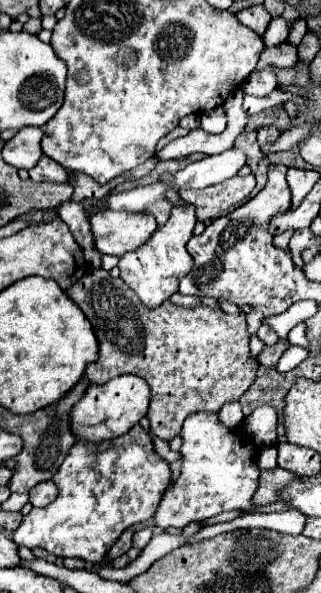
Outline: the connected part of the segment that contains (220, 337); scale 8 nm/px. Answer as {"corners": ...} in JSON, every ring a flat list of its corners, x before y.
{"corners":[[104,269,90,271,88,275,84,275,84,279,80,279,80,283,76,283,66,293,84,311,98,339,100,353,98,359,86,367,88,381,102,385,124,373,132,373,146,379,152,389,150,433,154,437,170,441,182,431,182,423,190,413,218,413,224,403,238,401,254,381,256,363,250,359,250,339,246,333,244,315,232,317,224,311,214,311,206,305,200,305,196,309,184,309,170,301,162,303,156,309,148,309,140,303,132,289,124,285,122,279,112,279,110,273]]}

